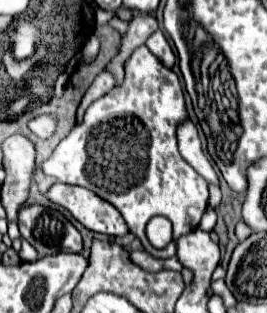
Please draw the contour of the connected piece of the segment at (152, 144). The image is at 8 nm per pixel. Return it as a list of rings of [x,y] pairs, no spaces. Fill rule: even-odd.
[[[144,44],[130,54],[130,58],[124,62],[124,70],[126,70],[126,80],[122,88],[114,88],[106,96],[98,98],[86,110],[84,120],[76,124],[72,132],[56,146],[54,154],[44,162],[42,168],[48,176],[54,176],[62,184],[88,188],[100,198],[108,200],[124,216],[128,230],[136,238],[140,238],[148,254],[152,254],[154,258],[170,258],[176,254],[176,240],[198,228],[200,218],[208,206],[208,182],[184,162],[176,146],[176,128],[188,118],[178,76],[170,68],[166,68]],[[156,214],[166,216],[174,226],[174,240],[162,250],[156,250],[148,240],[144,240],[144,228],[148,220]]]

